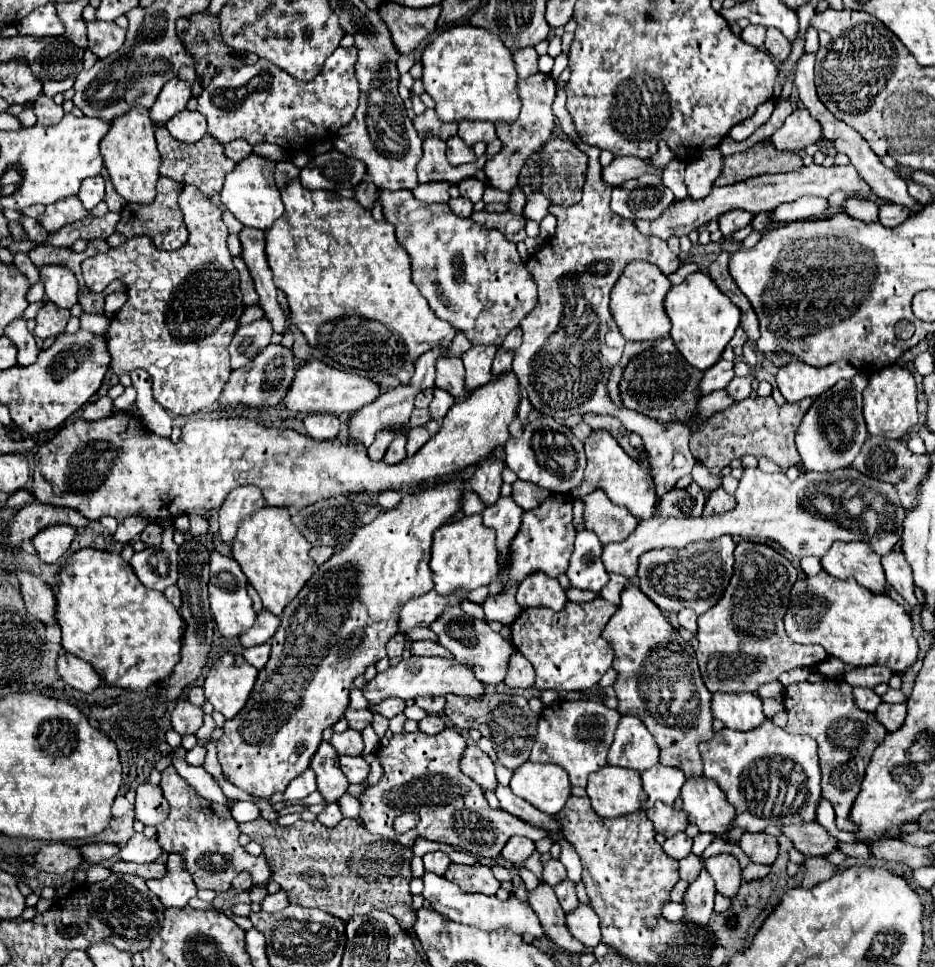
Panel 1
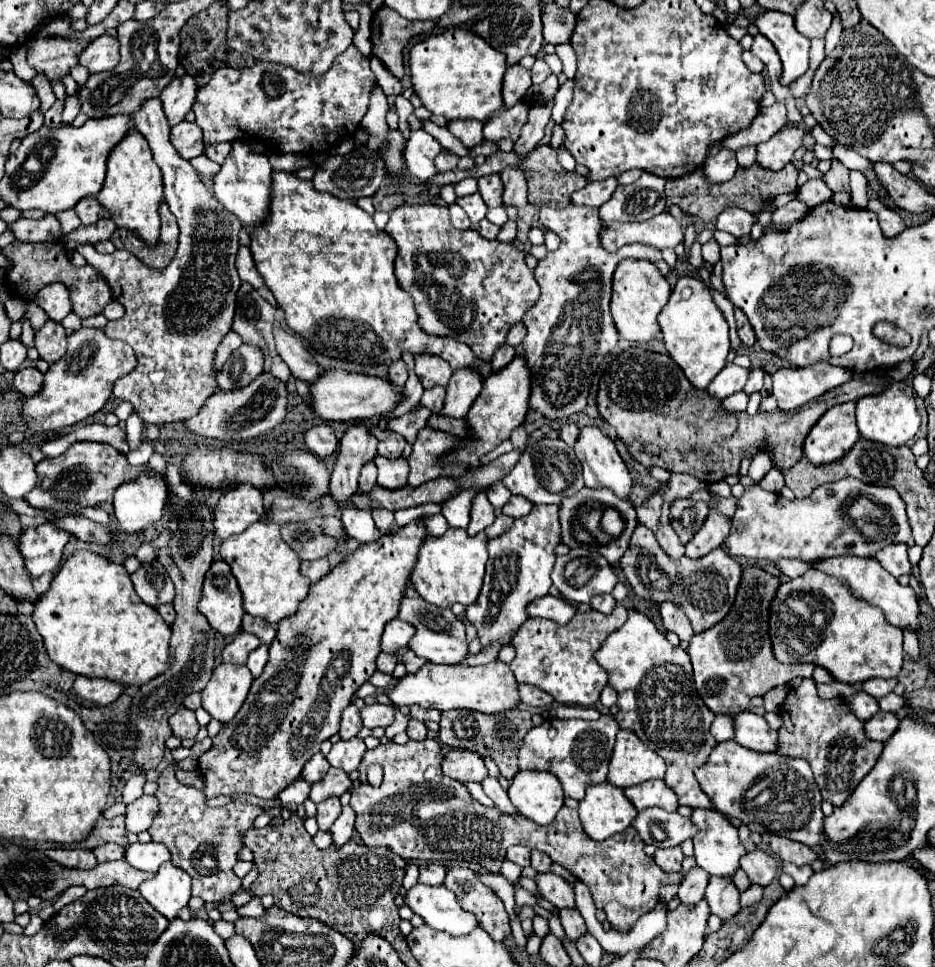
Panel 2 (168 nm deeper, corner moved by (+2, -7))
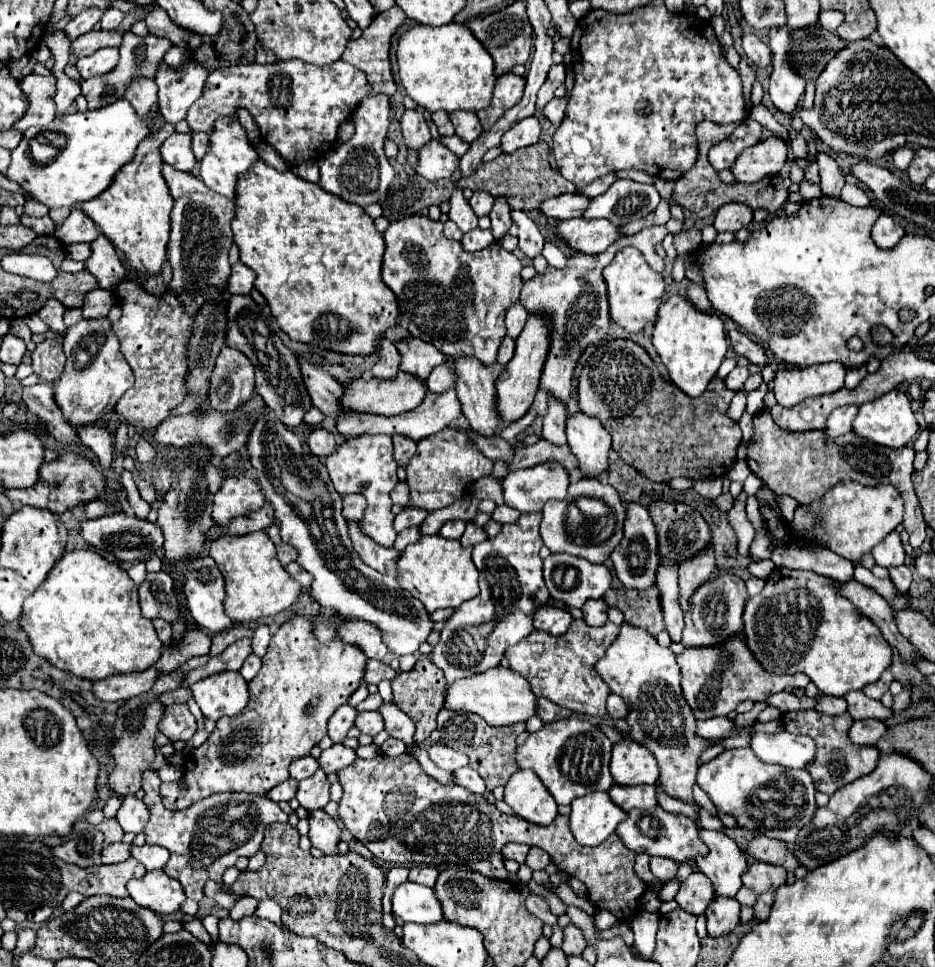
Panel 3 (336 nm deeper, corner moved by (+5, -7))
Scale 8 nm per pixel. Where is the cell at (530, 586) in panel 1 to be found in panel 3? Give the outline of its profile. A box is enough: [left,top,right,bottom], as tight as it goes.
[533,606,571,634]

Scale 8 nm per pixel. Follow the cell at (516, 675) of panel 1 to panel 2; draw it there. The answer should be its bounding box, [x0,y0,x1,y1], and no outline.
[520,686,554,708]

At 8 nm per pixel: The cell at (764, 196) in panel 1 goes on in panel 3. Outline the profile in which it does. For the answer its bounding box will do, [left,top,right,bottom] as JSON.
[557,216,623,254]

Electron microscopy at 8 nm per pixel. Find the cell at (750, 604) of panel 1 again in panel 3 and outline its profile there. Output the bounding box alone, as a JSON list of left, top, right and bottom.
[677,632,809,720]

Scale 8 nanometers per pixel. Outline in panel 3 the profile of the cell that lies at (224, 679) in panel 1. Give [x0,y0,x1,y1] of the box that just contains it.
[191,672,249,720]

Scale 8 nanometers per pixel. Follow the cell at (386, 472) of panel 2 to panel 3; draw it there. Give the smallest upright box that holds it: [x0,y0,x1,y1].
[391,482,409,506]

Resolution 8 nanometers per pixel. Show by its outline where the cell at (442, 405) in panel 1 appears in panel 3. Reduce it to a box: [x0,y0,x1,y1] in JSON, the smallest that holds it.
[425,362,455,392]

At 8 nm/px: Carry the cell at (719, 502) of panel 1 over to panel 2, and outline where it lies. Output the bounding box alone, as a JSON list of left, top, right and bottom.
[686,512,730,558]

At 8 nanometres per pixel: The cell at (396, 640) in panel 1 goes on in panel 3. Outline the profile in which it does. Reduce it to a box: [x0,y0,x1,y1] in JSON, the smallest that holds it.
[363,660,397,684]

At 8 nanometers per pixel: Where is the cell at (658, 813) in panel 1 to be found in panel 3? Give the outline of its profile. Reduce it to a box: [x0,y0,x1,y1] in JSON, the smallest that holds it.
[617,808,707,864]

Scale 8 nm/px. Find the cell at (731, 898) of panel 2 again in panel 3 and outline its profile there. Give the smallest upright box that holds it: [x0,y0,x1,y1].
[705,898,739,936]

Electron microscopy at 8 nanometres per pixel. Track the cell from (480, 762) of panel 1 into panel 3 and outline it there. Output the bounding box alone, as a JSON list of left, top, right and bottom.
[427,744,469,772]

